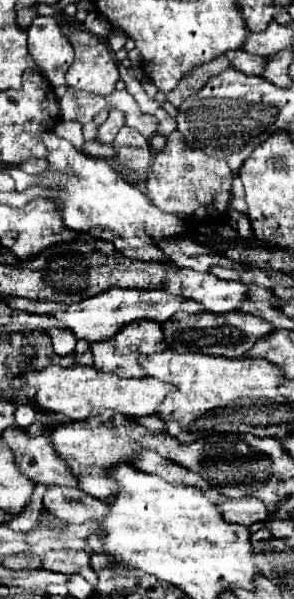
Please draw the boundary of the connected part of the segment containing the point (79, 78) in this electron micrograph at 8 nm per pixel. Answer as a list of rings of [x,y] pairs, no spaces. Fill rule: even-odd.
[[[73,28],[73,32],[67,34],[67,40],[75,50],[75,60],[67,70],[67,84],[93,94],[113,92],[119,70],[105,40],[79,28]]]

